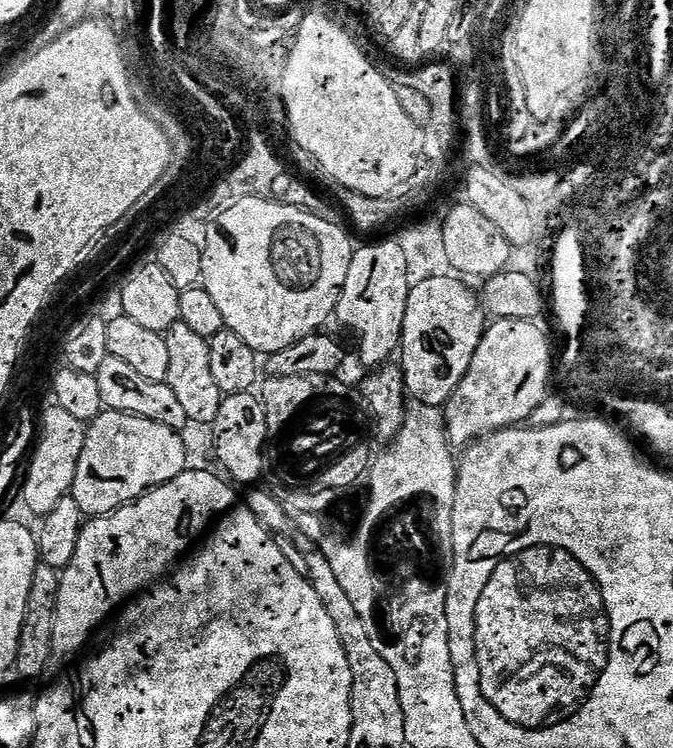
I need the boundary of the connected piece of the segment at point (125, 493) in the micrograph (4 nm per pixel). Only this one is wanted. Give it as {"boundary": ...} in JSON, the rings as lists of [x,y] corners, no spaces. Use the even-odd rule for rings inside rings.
{"boundary":[[[101,411],[87,425],[82,454],[78,458],[78,470],[74,474],[74,486],[70,493],[74,502],[78,502],[78,506],[84,511],[85,517],[110,514],[122,505],[137,500],[149,488],[162,486],[185,472],[189,467],[188,448],[180,435],[177,429],[162,426],[162,422],[154,422],[150,418],[142,418],[129,412]]]}

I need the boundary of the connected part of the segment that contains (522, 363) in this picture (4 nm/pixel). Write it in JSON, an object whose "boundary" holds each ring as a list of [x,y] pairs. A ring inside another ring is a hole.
{"boundary":[[[496,318],[485,327],[482,342],[474,354],[474,362],[470,362],[470,370],[466,370],[466,378],[462,378],[462,382],[454,390],[454,394],[448,399],[448,403],[443,409],[448,439],[453,445],[461,444],[461,446],[467,446],[479,440],[480,437],[487,436],[489,432],[498,431],[499,428],[510,428],[521,425],[524,421],[529,419],[531,412],[550,395],[548,379],[550,379],[551,376],[554,376],[554,352],[552,356],[552,344],[548,341],[547,334],[544,333],[538,325],[539,323],[537,323],[536,320],[501,320]]]}

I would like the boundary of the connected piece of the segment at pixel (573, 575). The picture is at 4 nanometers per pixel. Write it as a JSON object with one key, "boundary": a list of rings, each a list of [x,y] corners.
{"boundary":[[[540,540],[540,544],[528,544],[528,548],[516,548],[516,552],[504,552],[504,556],[496,556],[496,566],[490,582],[486,582],[486,590],[482,590],[482,598],[478,598],[478,606],[474,606],[474,622],[476,623],[476,657],[478,658],[478,674],[484,704],[489,704],[504,720],[504,724],[512,724],[512,728],[520,728],[520,732],[556,732],[556,728],[564,728],[564,724],[572,724],[588,704],[592,704],[592,696],[596,696],[596,688],[604,684],[604,676],[608,676],[608,668],[612,668],[612,652],[616,652],[616,620],[612,620],[612,604],[608,604],[608,592],[604,592],[604,580],[568,548],[568,544],[548,544],[548,540]]]}

